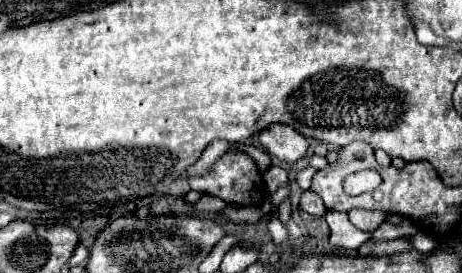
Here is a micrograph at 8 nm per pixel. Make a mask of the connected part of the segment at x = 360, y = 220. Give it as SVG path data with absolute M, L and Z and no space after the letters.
M352 209L352 211L348 211L348 217L358 229L374 231L374 229L378 229L384 223L386 213L382 213L382 211L368 211L368 209Z

